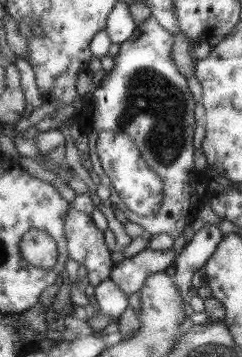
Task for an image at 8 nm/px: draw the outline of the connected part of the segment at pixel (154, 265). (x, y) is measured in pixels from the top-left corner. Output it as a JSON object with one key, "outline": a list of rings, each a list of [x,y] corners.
{"outline":[[[146,248],[134,256],[124,256],[111,270],[109,279],[122,290],[124,296],[127,297],[130,294],[139,296],[138,290],[140,290],[144,278],[148,274],[164,271],[170,264],[174,265],[174,259],[176,259],[176,253],[172,248],[167,251]]]}

